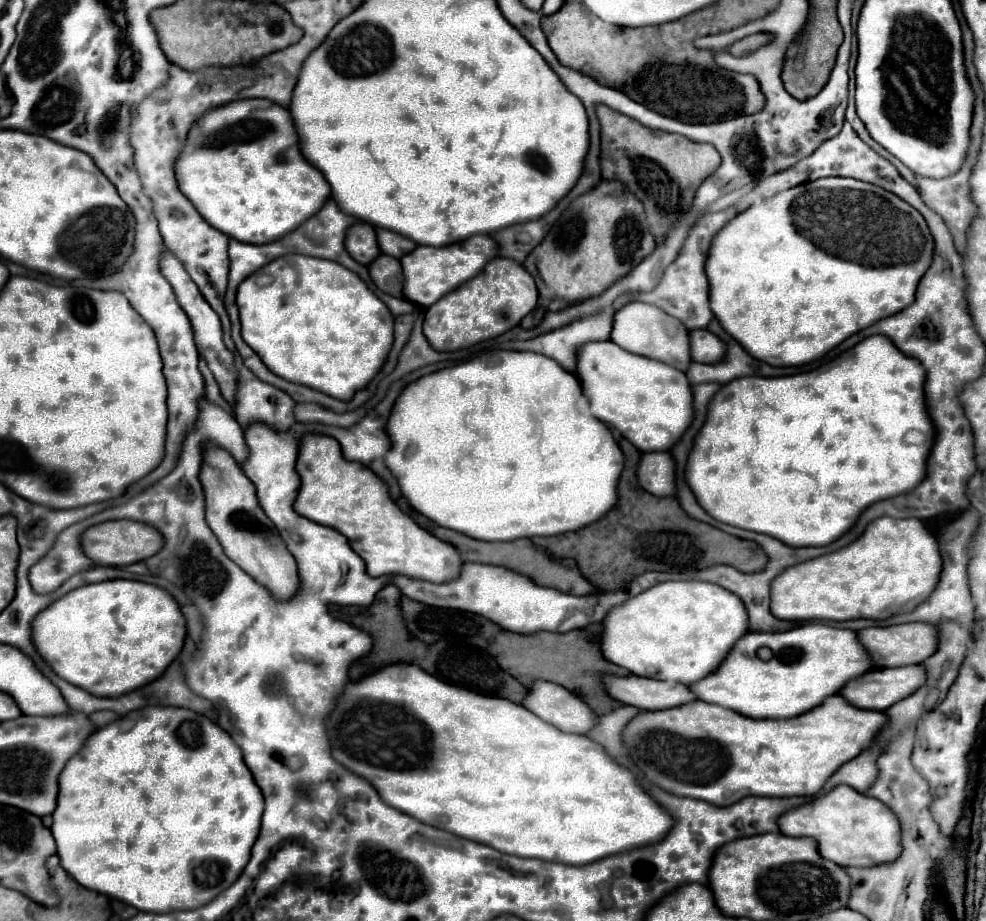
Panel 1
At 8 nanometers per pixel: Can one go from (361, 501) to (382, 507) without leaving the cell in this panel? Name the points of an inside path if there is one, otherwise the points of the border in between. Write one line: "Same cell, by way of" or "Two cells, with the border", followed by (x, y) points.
Same cell, by way of (371, 507)

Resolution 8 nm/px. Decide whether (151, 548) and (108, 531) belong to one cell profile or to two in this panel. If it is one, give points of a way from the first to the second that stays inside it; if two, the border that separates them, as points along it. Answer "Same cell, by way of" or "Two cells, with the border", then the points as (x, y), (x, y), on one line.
Same cell, by way of (145, 552)

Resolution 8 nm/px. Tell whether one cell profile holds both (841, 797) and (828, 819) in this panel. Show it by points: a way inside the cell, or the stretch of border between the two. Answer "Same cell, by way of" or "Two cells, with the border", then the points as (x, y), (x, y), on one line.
Same cell, by way of (826, 804)

